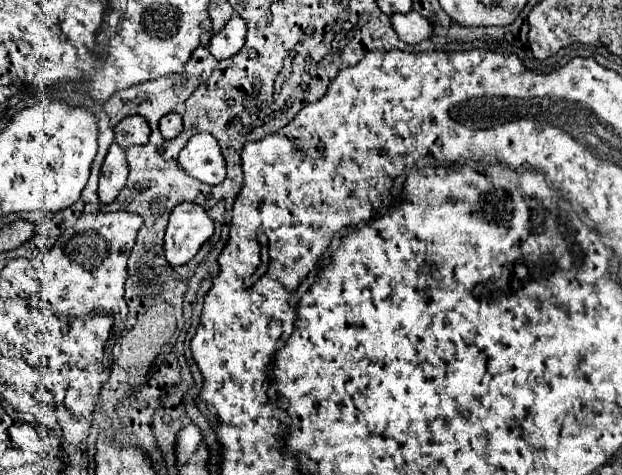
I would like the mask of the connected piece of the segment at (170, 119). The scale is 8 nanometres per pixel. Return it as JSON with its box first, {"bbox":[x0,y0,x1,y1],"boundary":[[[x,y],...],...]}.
{"bbox":[159,112,183,138],"boundary":[[[169,112],[159,120],[159,130],[161,130],[163,138],[175,138],[181,132],[181,128],[183,128],[183,120],[175,112]]]}

